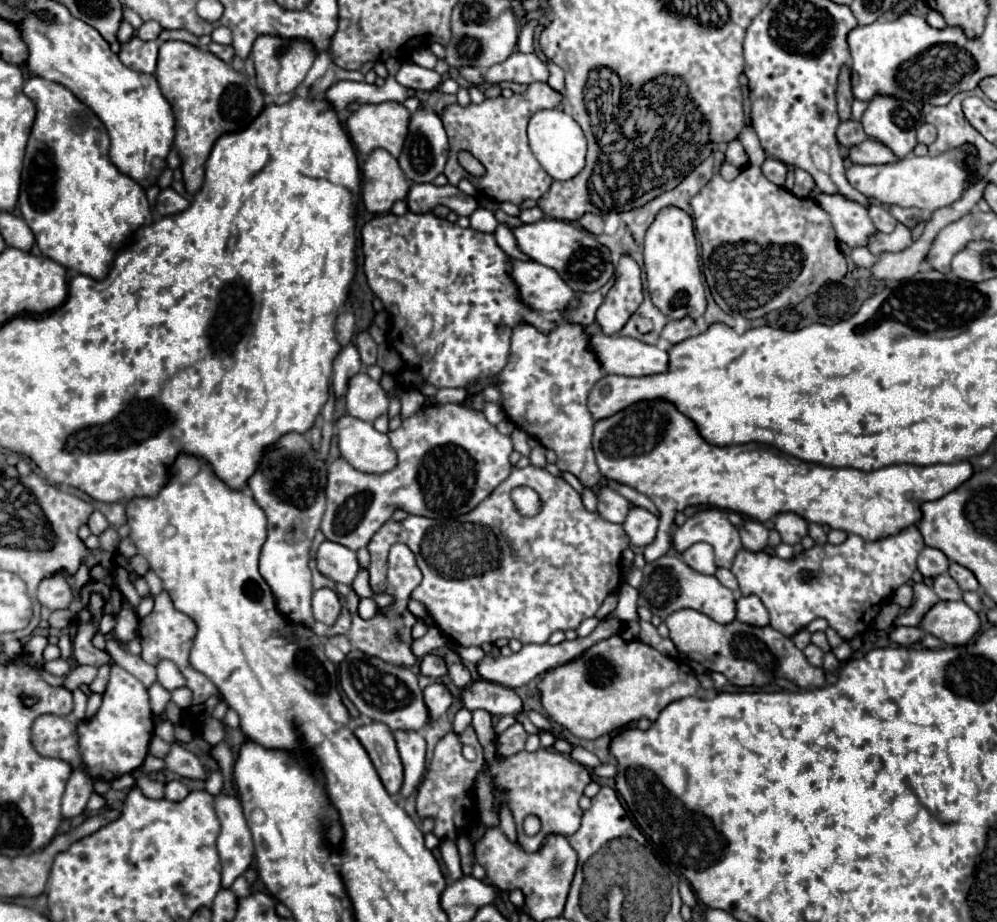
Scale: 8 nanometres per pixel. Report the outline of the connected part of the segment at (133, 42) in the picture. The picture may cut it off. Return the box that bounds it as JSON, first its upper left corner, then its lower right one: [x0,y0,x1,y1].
[120,35,158,73]

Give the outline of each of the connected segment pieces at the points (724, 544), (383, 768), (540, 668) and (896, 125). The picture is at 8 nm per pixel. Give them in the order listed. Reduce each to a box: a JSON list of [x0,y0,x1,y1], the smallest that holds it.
[[672,509,742,569],[354,723,402,795],[476,619,622,689],[862,95,922,157]]

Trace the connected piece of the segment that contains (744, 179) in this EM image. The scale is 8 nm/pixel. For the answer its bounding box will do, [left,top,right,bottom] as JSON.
[692,125,846,319]

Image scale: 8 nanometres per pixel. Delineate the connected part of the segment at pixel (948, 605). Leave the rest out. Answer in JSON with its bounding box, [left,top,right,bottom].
[920,601,980,645]

